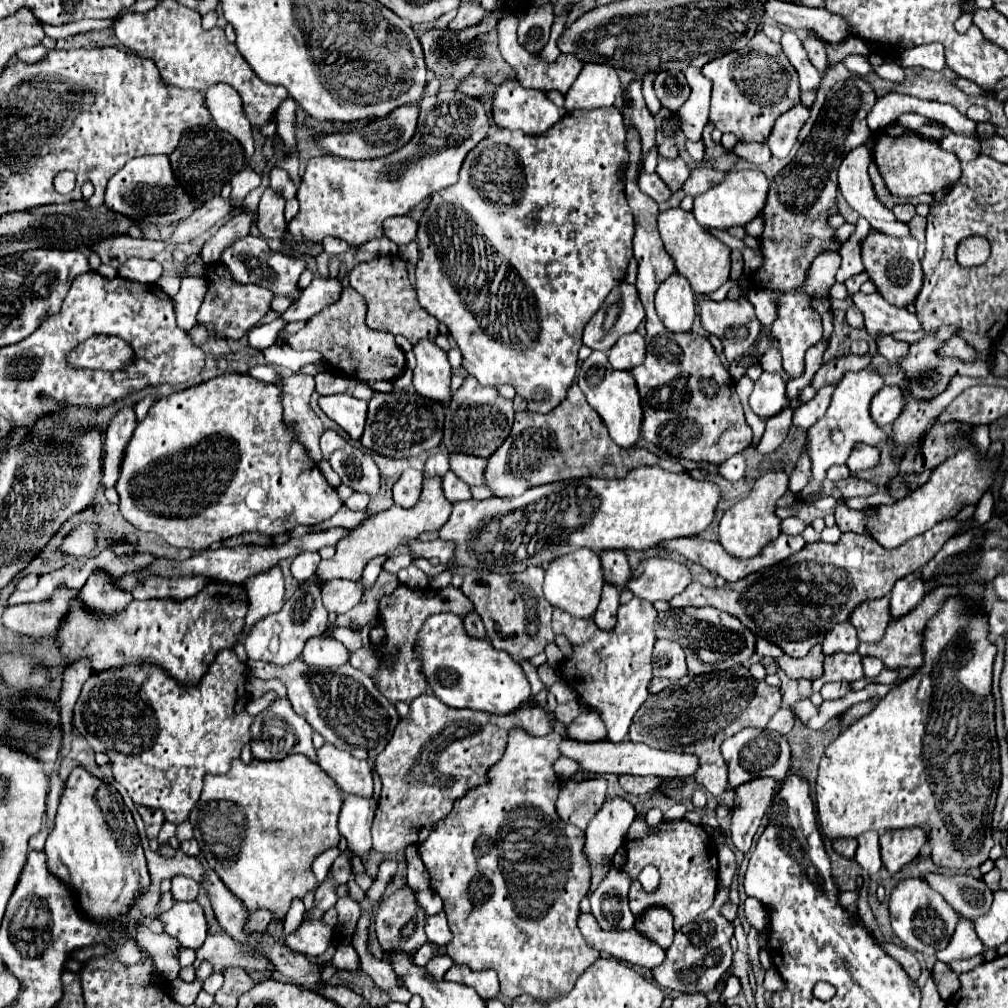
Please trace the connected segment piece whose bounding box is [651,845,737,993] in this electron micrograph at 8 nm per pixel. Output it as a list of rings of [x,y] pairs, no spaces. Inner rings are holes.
[[[723,845],[717,851],[717,855],[719,855],[719,877],[721,883],[725,885],[725,891],[717,893],[715,903],[709,911],[701,913],[693,923],[687,923],[683,929],[675,933],[675,941],[665,951],[663,963],[651,969],[653,981],[659,987],[667,987],[679,993],[709,993],[715,991],[717,981],[731,967],[733,951],[729,947],[729,939],[733,937],[733,925],[719,913],[719,909],[729,899],[729,885],[737,873],[737,863],[735,863],[735,853],[729,849],[729,845]]]

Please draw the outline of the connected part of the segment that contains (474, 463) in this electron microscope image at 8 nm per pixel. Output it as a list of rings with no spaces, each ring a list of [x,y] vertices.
[[[451,455],[451,471],[471,487],[485,485],[485,463],[473,455]]]

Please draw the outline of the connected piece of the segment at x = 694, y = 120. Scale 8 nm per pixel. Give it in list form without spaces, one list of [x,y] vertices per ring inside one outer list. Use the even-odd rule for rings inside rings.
[[[695,67],[685,69],[685,77],[689,81],[689,85],[691,85],[691,95],[689,95],[689,101],[675,115],[679,119],[679,127],[685,133],[685,137],[689,141],[699,141],[701,133],[703,133],[705,125],[707,125],[711,83]]]

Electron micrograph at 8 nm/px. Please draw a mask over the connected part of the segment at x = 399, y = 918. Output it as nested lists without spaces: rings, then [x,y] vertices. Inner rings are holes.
[[[407,885],[379,903],[375,929],[383,953],[393,951],[393,947],[399,947],[399,951],[417,951],[427,943],[423,927],[425,913],[415,905],[413,889]]]

